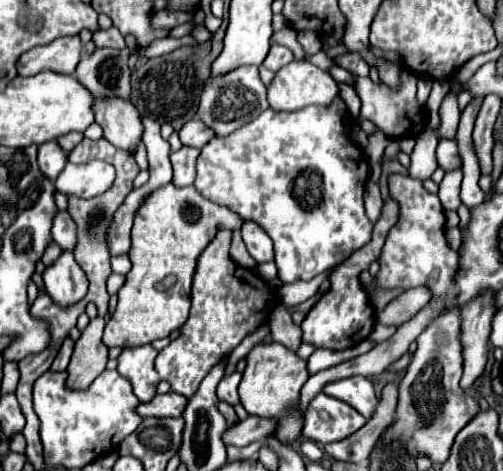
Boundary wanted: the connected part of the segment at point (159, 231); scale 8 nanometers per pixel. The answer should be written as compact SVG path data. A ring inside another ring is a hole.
M172 182L156 188L144 198L134 216L132 248L128 258L132 270L118 292L118 308L106 324L106 344L142 346L180 330L190 312L192 276L202 250L222 228L240 228L242 222L234 212L204 200L194 186L176 188Z

